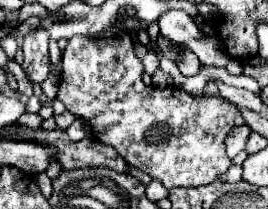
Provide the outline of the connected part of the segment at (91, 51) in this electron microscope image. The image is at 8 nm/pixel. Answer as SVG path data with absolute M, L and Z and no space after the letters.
M125 30L99 38L75 36L63 52L63 74L57 98L69 112L89 122L97 140L111 144L127 164L147 172L167 190L175 186L203 186L219 180L233 166L233 160L225 152L225 136L231 132L239 110L215 96L191 96L175 86L143 86L141 74L143 64L133 52L133 38Z

